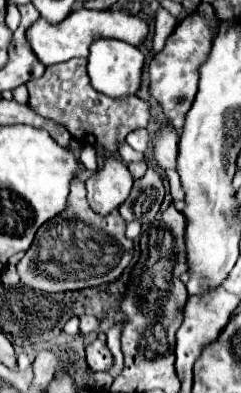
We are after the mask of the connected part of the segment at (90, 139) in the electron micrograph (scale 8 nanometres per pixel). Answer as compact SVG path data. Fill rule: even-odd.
M69 59L65 63L57 63L45 69L43 77L27 81L29 89L29 107L41 117L53 119L85 145L101 145L107 151L115 151L117 141L125 139L131 131L143 129L151 121L149 103L139 99L137 95L113 99L99 91L95 91L85 73L87 59Z

